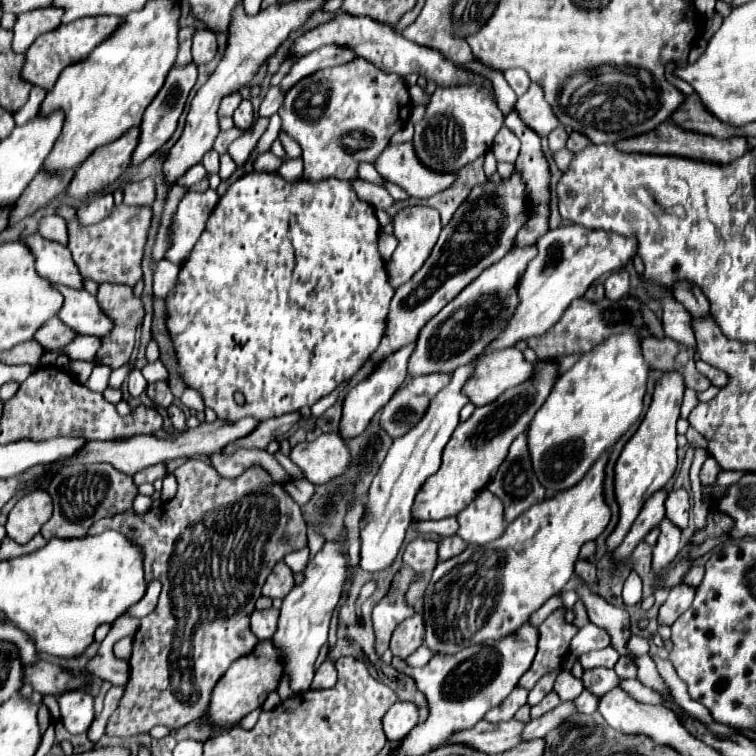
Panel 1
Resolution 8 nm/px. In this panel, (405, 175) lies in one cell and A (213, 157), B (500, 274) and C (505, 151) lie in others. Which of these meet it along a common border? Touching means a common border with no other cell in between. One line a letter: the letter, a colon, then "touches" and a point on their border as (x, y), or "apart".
A: apart
B: apart
C: apart

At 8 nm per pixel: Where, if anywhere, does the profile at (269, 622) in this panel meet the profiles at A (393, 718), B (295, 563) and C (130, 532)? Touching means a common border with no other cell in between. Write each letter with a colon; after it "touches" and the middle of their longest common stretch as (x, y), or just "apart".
A: apart
B: apart
C: touches (251, 628)

